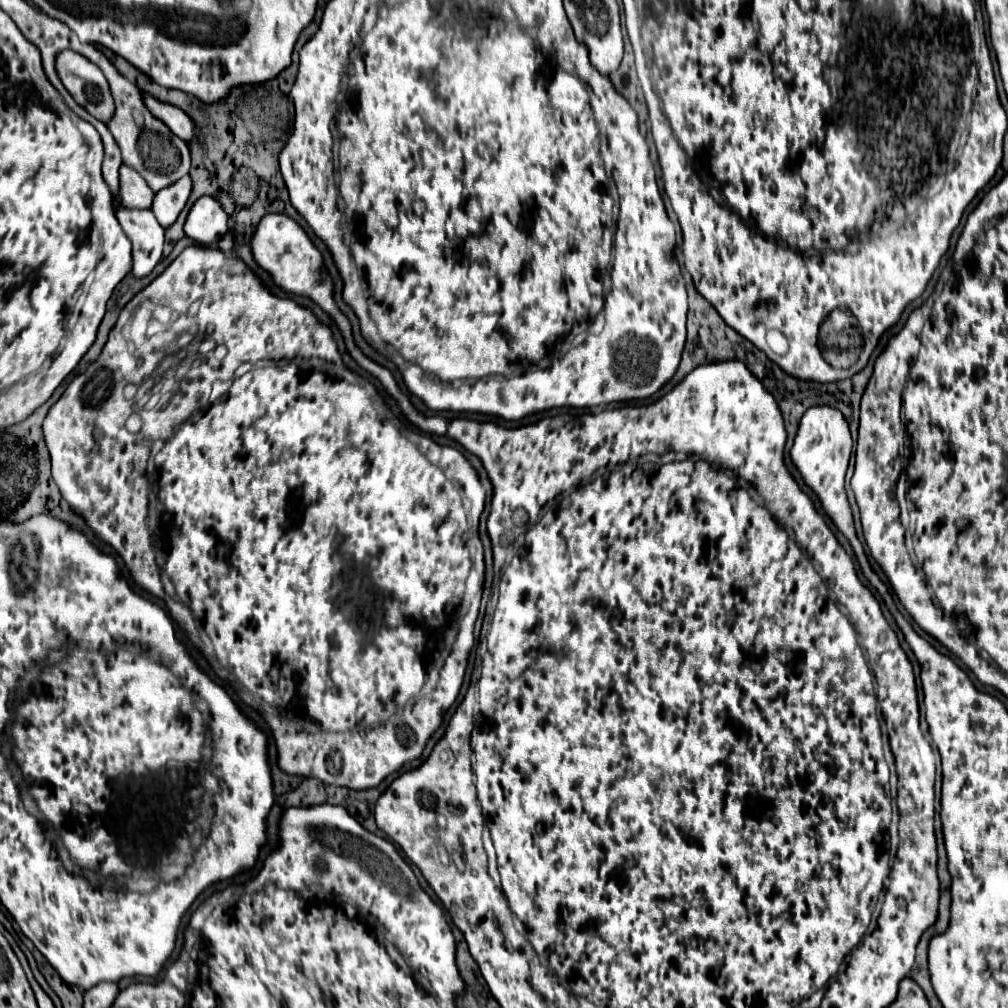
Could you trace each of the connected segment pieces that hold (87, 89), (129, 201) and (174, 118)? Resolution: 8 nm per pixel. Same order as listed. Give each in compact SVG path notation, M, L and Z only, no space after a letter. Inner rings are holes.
M65 50L57 56L57 72L69 94L97 120L109 122L115 112L115 100L101 68L85 56Z
M125 164L121 166L119 172L121 172L121 184L119 184L121 204L125 208L151 208L155 192L149 190L145 180Z
M143 94L143 100L145 100L147 108L151 110L151 114L157 116L159 120L163 120L173 134L177 134L185 142L193 140L193 120L189 120L189 116L185 116L185 112L181 112L179 108L173 108L171 104L159 102L149 94Z

